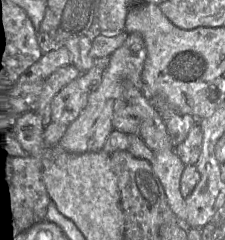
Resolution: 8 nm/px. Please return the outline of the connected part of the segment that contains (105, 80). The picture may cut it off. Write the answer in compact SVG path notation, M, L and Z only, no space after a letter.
M139 33L128 34L123 44L106 60L106 68L100 85L89 95L85 107L68 126L58 144L61 149L74 154L97 152L103 149L108 136L113 131L114 112L122 105L127 105L123 99L123 82L129 80L136 88L143 88L141 74L146 56L147 50L143 37Z

